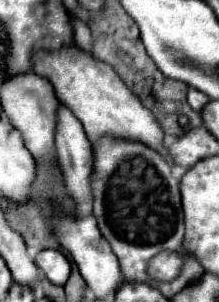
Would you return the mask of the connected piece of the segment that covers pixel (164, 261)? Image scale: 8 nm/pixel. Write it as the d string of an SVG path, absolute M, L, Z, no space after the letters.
M158 253L158 257L150 261L150 277L158 281L172 281L178 277L178 269L182 269L182 257L176 253Z

